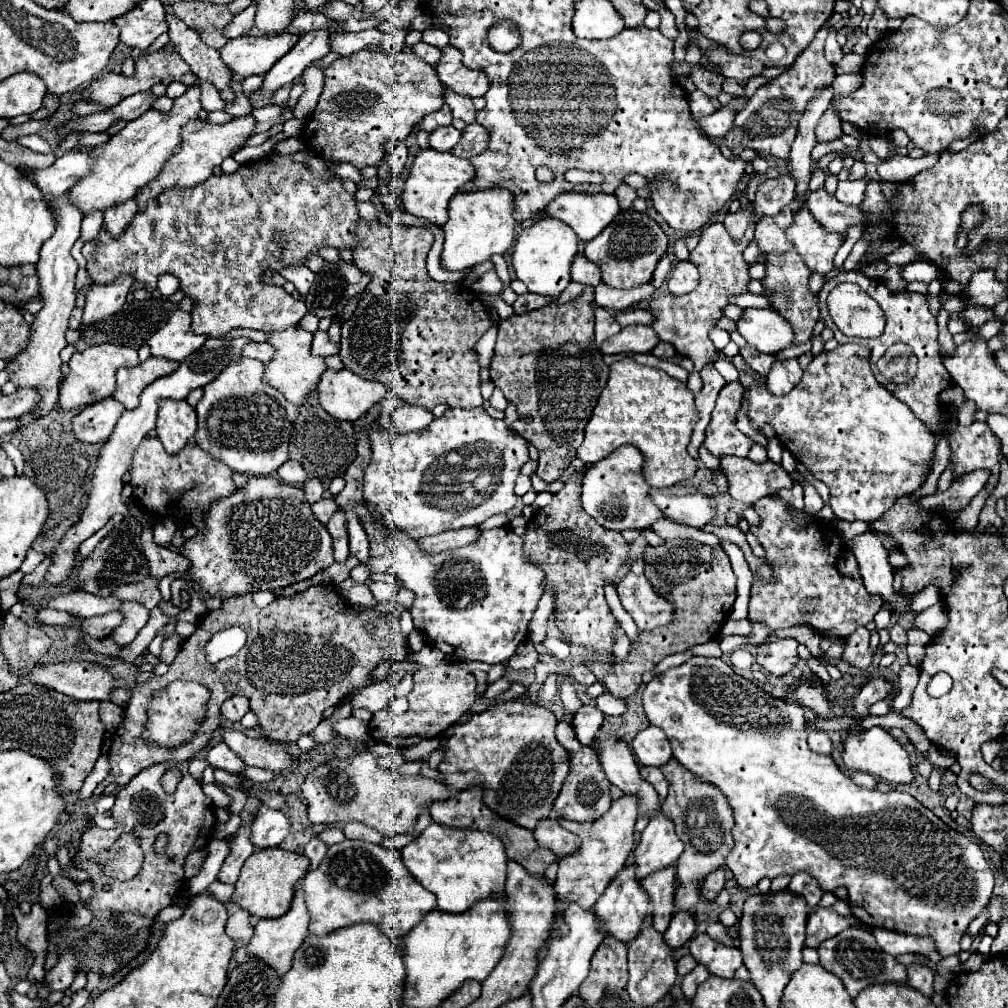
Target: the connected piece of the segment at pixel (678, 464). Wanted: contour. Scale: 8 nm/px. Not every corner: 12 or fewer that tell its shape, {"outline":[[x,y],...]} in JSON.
{"outline":[[632,357],[608,383],[576,455],[646,457],[652,487],[692,479],[698,409],[686,383]]}

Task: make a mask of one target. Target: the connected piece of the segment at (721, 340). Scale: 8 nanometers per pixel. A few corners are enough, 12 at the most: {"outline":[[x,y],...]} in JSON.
{"outline":[[718,327],[710,339],[719,350],[731,341],[730,334]]}

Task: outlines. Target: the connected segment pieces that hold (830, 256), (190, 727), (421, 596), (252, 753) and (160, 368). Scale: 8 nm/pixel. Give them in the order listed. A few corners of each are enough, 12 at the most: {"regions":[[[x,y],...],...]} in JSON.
{"regions":[[[808,209],[786,237],[812,273],[830,277],[844,241]],[[174,681],[150,705],[144,737],[176,747],[204,719],[208,689]],[[390,525],[368,561],[414,591],[414,627],[508,661],[544,577],[510,527],[440,555]],[[220,727],[224,743],[250,767],[284,771],[290,753],[276,741]],[[150,357],[136,367],[118,369],[112,397],[126,409],[138,395],[180,363]]]}

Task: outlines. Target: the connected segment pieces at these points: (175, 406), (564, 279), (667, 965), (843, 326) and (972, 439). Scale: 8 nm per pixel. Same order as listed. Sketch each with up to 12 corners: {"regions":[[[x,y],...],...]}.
{"regions":[[[162,401],[156,431],[166,453],[194,441],[196,411]],[[540,219],[522,229],[512,267],[530,293],[570,283],[578,237]],[[652,925],[628,943],[628,995],[654,1007],[676,983],[674,949]],[[828,295],[844,335],[874,339],[884,313],[868,295]],[[982,421],[950,433],[954,473],[998,473],[998,437]]]}

